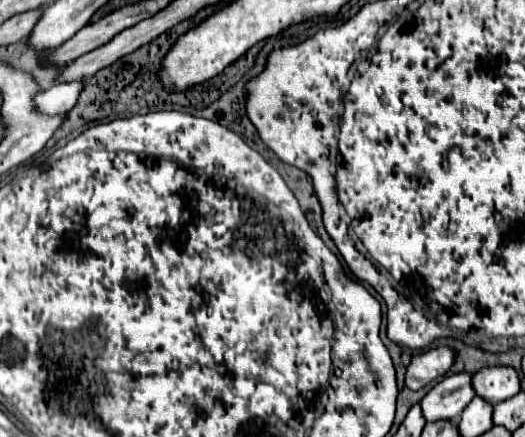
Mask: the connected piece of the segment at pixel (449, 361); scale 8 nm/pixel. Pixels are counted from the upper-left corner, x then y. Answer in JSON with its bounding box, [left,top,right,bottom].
[405,345,457,391]

